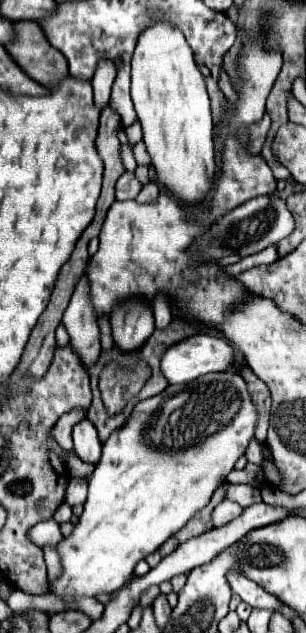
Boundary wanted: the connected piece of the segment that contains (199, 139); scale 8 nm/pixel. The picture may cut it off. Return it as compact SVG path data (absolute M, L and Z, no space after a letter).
M154 18L154 22L138 36L130 66L132 102L142 124L144 142L152 156L158 180L178 200L188 204L204 200L216 174L212 144L214 122L206 82L194 62L182 30L178 30L170 20Z

